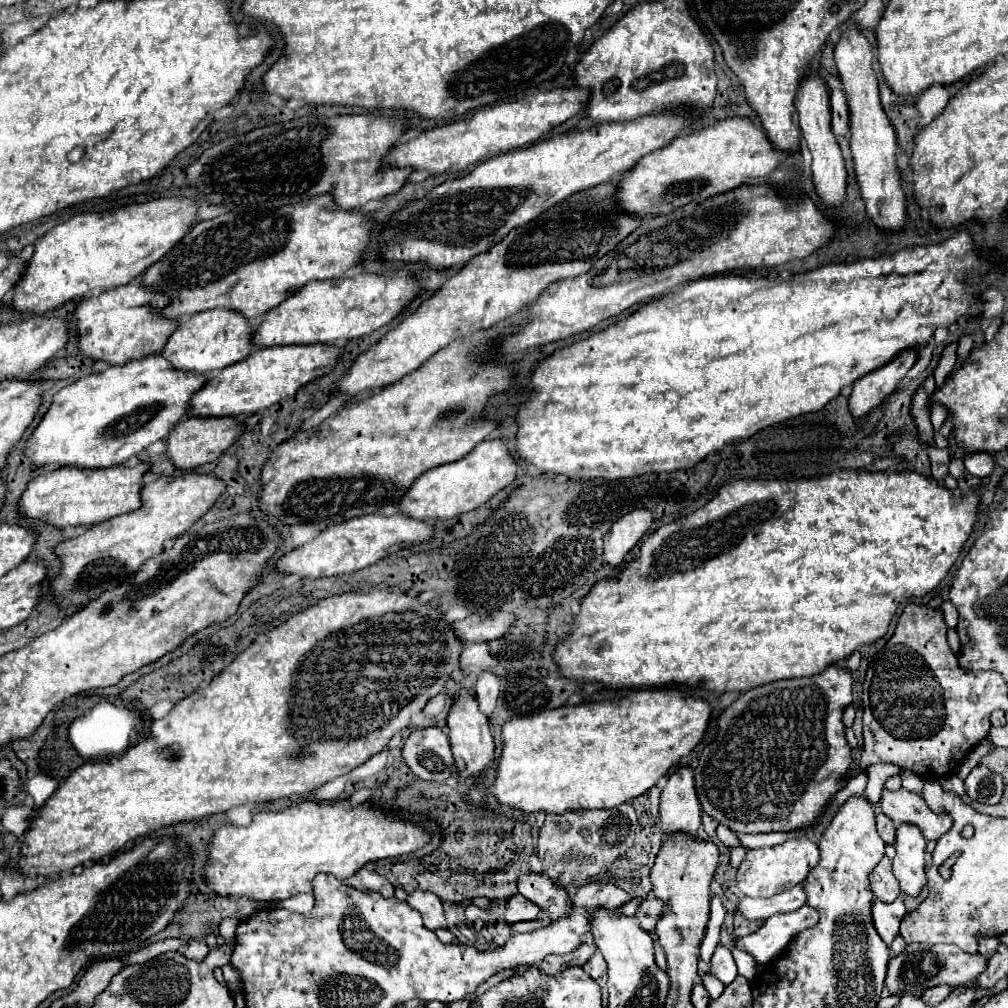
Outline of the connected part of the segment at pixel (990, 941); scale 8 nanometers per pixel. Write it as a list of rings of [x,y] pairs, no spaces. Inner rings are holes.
[[[983,938],[981,942],[979,942],[979,952],[985,956],[985,958],[989,958],[995,950],[997,950],[997,946],[999,946],[999,938]]]

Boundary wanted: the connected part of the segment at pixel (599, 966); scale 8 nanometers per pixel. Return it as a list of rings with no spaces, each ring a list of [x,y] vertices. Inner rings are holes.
[[[593,954],[585,964],[583,964],[583,970],[591,976],[591,978],[599,978],[599,976],[603,976],[605,972],[607,972],[607,962],[605,962],[605,958],[601,956],[601,954]]]

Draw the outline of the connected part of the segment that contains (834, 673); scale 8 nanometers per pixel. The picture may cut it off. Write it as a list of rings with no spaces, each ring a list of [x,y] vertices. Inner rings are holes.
[[[829,666],[825,668],[821,674],[817,676],[809,676],[809,678],[793,678],[793,680],[781,680],[781,682],[771,682],[759,688],[753,688],[745,694],[739,696],[739,700],[735,700],[717,720],[717,736],[715,740],[703,748],[701,756],[699,756],[699,764],[697,764],[697,774],[695,774],[695,788],[699,794],[699,802],[703,806],[703,812],[709,814],[711,818],[715,818],[719,824],[725,824],[727,828],[731,828],[733,832],[749,832],[749,834],[757,834],[757,832],[793,832],[793,830],[801,830],[811,826],[829,806],[831,798],[845,786],[843,778],[851,768],[851,748],[845,740],[845,726],[843,726],[843,710],[851,704],[851,672],[839,666]]]

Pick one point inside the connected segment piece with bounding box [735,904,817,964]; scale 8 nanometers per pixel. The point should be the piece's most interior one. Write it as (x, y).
(769, 941)

